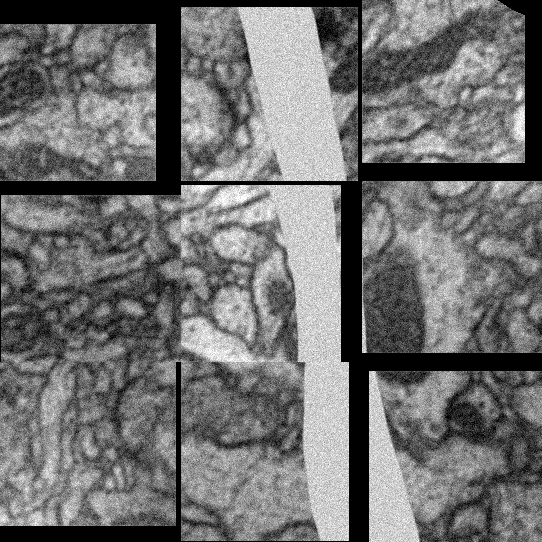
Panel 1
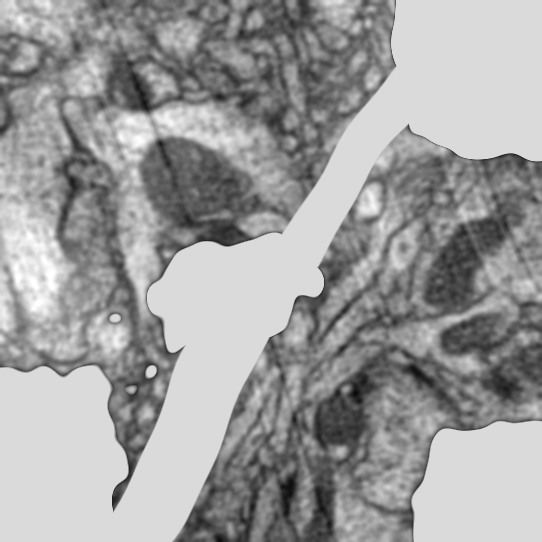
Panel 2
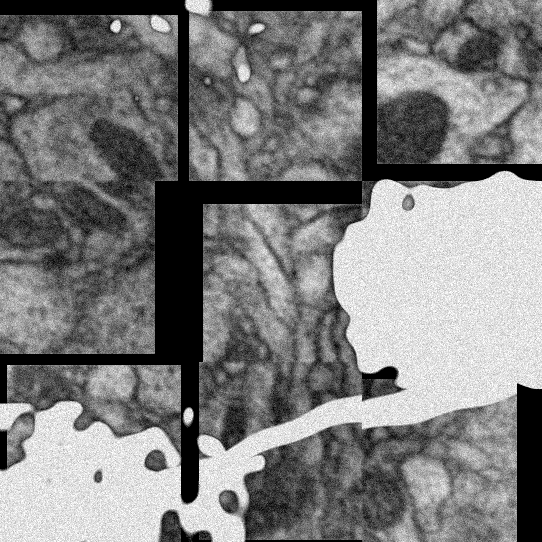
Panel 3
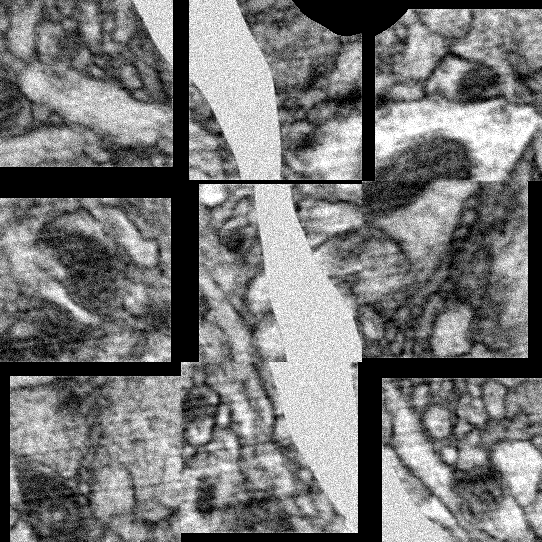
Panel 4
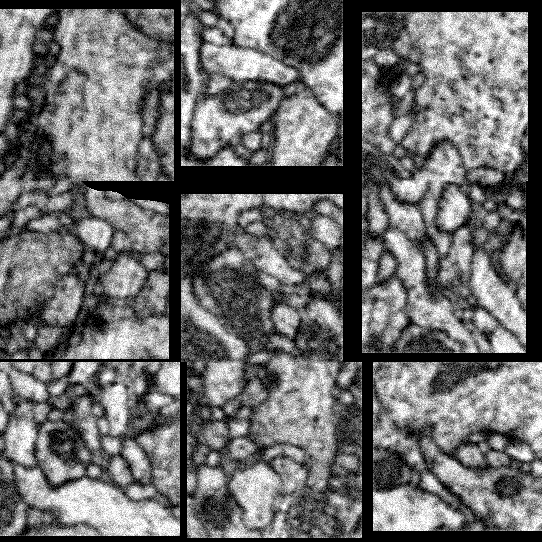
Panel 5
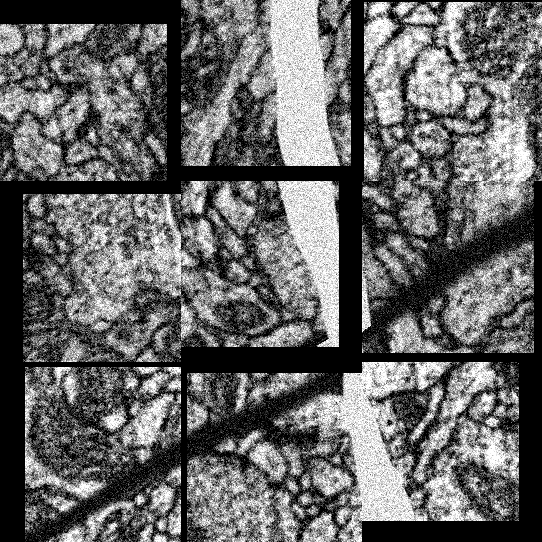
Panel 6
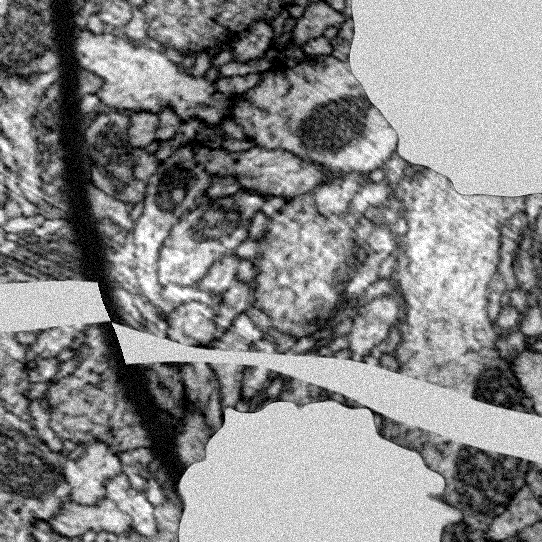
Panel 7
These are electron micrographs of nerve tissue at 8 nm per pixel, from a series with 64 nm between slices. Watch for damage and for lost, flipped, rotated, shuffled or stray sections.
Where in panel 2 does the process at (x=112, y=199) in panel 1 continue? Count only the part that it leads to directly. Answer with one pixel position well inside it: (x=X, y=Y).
(x=285, y=474)

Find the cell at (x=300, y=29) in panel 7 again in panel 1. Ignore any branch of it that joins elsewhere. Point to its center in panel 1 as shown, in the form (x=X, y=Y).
(x=540, y=406)

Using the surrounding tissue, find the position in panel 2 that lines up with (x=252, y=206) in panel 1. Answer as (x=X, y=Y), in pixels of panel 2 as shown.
(x=338, y=310)

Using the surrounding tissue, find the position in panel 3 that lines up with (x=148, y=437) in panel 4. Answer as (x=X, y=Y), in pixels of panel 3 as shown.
(x=129, y=327)

